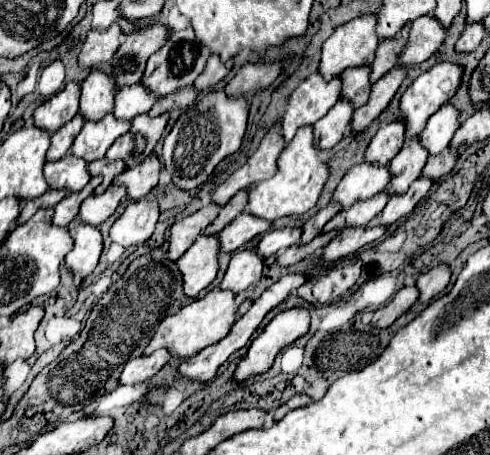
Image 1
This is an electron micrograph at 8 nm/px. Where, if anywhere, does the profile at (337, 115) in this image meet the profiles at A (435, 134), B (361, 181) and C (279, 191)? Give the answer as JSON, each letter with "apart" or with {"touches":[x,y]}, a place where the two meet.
{"A":"apart","B":"apart","C":{"touches":[314,138]}}

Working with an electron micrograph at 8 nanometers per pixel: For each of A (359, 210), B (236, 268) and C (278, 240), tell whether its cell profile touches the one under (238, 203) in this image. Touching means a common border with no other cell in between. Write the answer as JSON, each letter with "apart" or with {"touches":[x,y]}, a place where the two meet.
{"A":"apart","B":"apart","C":"apart"}

